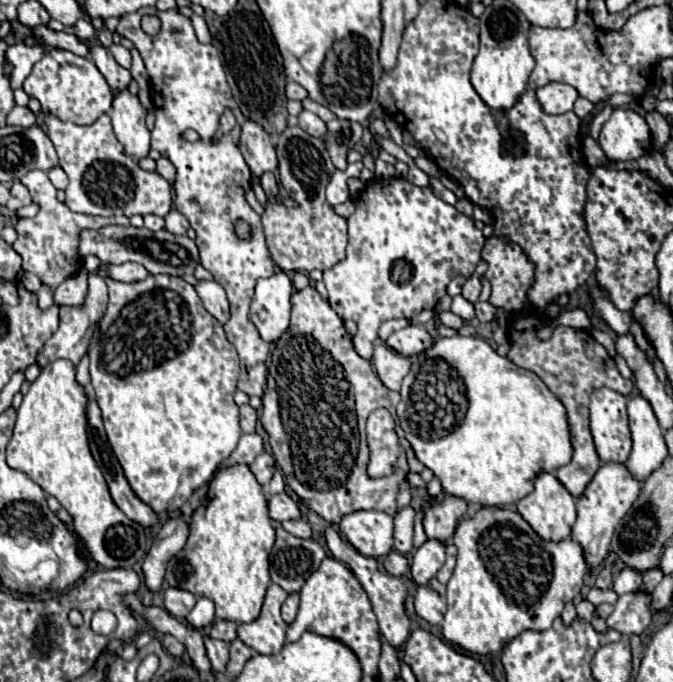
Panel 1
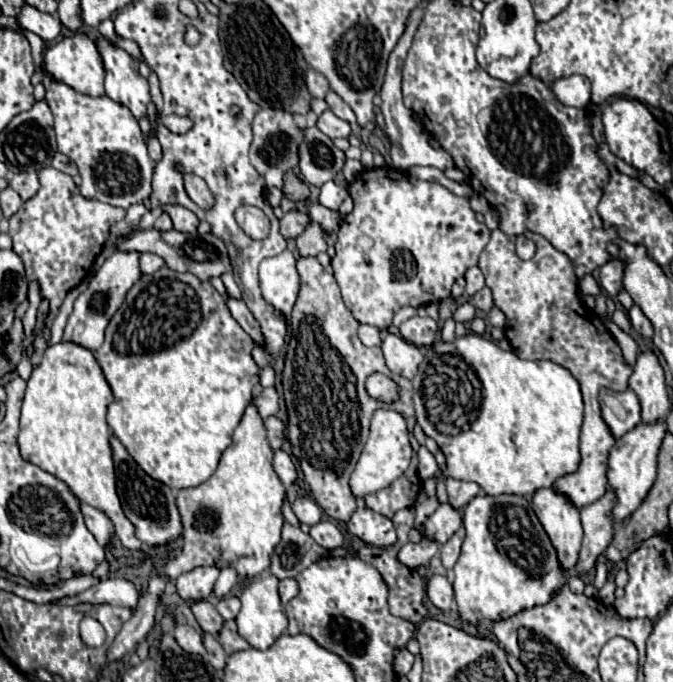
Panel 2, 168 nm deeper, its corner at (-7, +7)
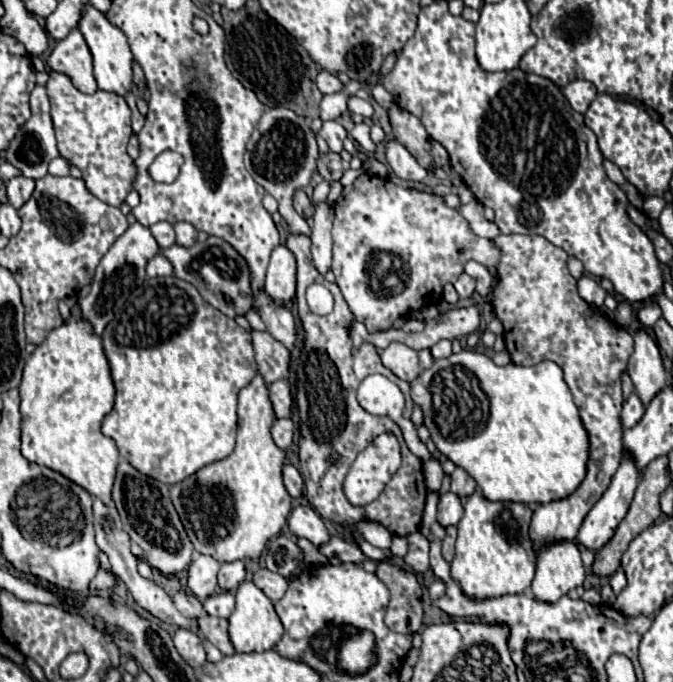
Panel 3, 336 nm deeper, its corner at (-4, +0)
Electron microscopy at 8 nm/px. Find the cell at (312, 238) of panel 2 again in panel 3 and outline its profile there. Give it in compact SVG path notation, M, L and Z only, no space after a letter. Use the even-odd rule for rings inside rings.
M286 107L268 109L260 117L260 121L246 145L244 165L246 165L248 173L254 177L254 181L258 185L262 185L278 201L278 211L284 217L284 221L288 223L292 235L306 235L306 237L312 235L312 229L306 223L306 219L294 211L292 195L296 189L308 185L308 181L316 169L316 159L318 159L316 135L306 125L304 117L296 115L292 109L286 109Z

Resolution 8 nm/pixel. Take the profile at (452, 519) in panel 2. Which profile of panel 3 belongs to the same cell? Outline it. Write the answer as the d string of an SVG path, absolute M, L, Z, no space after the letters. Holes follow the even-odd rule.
M446 493L446 495L440 497L440 503L438 503L438 523L442 527L458 525L462 513L464 513L462 501L454 493Z

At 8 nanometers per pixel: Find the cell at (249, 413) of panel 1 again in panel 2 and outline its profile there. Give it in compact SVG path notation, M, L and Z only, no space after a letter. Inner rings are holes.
M271 386L271 388L265 388L261 392L261 396L255 398L257 402L257 408L259 408L259 414L263 418L269 418L271 414L277 414L279 412L279 394L277 390Z

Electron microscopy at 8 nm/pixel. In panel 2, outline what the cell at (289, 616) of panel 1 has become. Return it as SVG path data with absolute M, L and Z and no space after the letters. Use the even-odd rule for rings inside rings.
M283 578L279 580L279 596L281 596L281 602L287 604L291 598L295 598L299 594L299 586L293 578Z

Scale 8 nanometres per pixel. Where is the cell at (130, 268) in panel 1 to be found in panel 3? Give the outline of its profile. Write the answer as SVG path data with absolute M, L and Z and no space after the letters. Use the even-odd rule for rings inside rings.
M156 255L156 257L152 257L152 259L148 261L148 265L146 265L146 273L148 273L148 277L172 275L172 265L170 265L170 261L168 261L166 257Z

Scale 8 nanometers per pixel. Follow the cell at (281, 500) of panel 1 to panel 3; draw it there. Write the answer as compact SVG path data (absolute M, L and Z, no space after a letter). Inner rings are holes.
M298 505L292 509L288 517L288 529L298 537L310 539L316 547L328 541L328 529L324 521L310 505Z

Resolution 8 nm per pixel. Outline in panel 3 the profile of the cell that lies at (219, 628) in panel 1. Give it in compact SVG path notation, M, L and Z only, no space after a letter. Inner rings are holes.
M220 591L204 601L204 609L208 615L228 619L230 613L234 611L234 595L230 591Z

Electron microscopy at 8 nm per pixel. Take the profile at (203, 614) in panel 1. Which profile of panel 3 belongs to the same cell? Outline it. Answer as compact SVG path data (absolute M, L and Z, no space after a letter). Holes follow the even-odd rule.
M234 561L234 563L224 563L218 571L218 585L222 591L234 591L246 577L244 563Z

